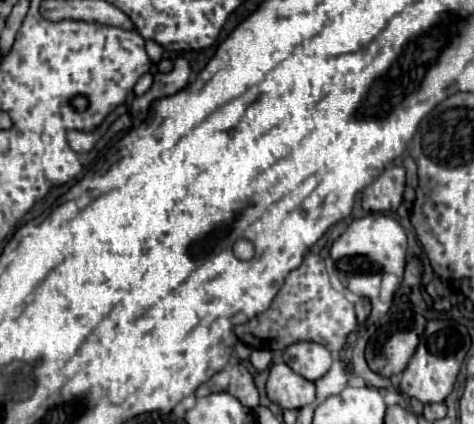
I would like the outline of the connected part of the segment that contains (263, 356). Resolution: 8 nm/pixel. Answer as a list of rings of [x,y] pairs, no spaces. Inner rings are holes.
[[[254,349],[252,355],[250,355],[250,363],[252,363],[258,371],[266,369],[266,367],[270,365],[270,361],[272,361],[272,353],[270,353],[268,349]]]

